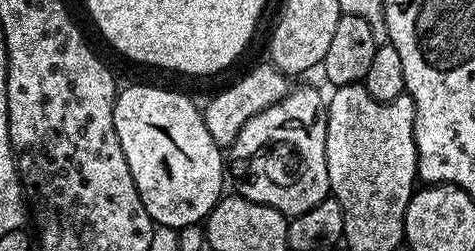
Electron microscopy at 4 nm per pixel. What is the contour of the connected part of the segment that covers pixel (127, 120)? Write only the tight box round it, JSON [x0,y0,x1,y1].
[113,86,225,231]

